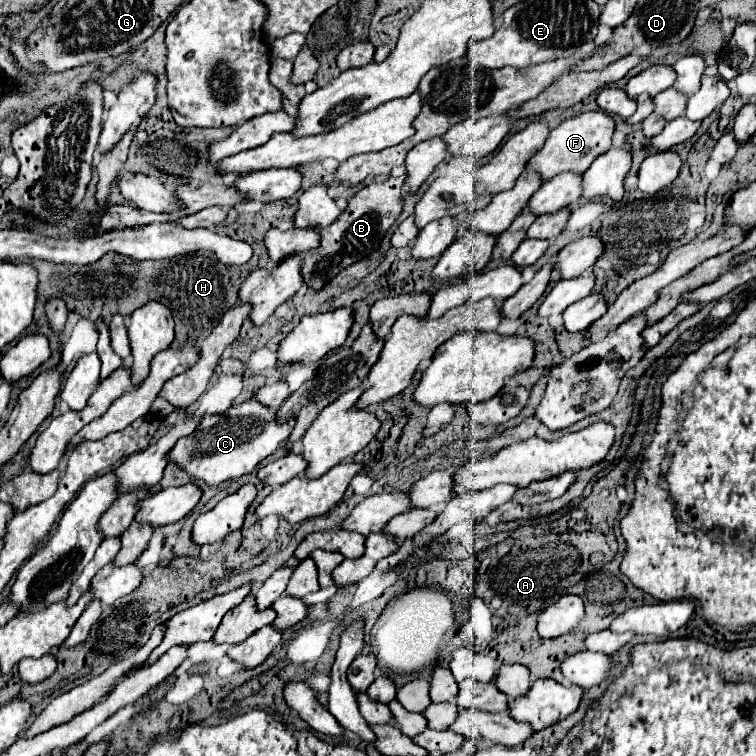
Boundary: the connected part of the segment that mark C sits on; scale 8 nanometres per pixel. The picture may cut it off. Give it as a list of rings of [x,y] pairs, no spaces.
[[[246,400],[222,414],[206,414],[200,420],[200,426],[192,434],[180,438],[166,456],[168,462],[184,468],[190,478],[204,480],[208,486],[220,486],[228,480],[250,474],[260,464],[260,460],[278,450],[290,432],[292,420],[278,424],[274,410],[262,406],[256,400]]]

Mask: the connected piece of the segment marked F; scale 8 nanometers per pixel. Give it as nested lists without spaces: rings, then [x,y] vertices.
[[[600,110],[584,112],[580,116],[568,118],[558,128],[550,130],[544,148],[528,160],[526,168],[536,170],[540,174],[542,182],[546,182],[562,172],[584,174],[590,168],[590,164],[596,160],[596,156],[600,156],[602,152],[606,152],[606,148],[610,148],[612,134],[614,134],[614,120]]]

